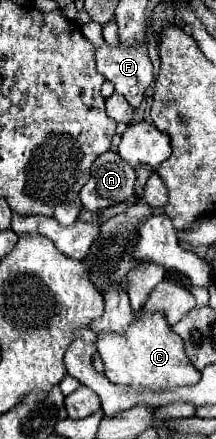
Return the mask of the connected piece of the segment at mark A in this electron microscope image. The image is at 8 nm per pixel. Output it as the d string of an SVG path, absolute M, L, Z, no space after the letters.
M115 151L99 155L91 167L91 179L79 197L85 209L99 211L129 199L135 193L135 171Z

